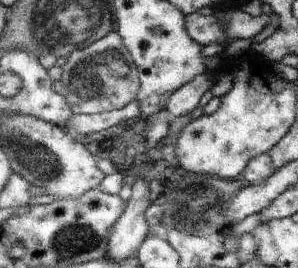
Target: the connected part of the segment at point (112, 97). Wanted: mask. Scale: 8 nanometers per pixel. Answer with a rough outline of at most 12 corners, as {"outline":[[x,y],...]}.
{"outline":[[117,30],[73,51],[60,94],[75,114],[122,110],[140,73]]}

